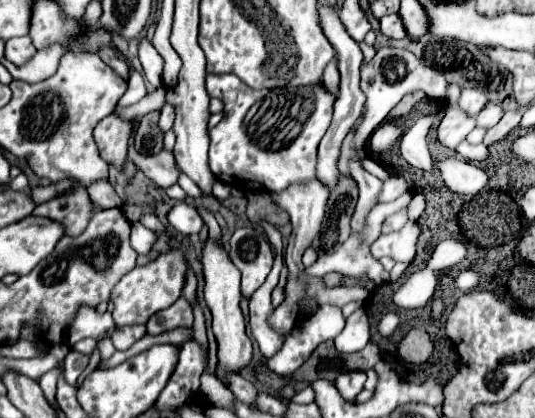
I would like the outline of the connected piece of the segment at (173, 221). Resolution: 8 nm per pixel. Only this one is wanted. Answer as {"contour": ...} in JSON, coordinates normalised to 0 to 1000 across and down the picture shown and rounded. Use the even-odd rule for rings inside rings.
{"contour":[[[344,481],[329,486],[329,490],[314,505],[310,524],[314,524],[314,533],[318,533],[329,553],[336,553],[336,557],[344,557],[344,562],[374,557],[374,548],[381,543],[381,533],[378,533],[374,514],[366,510],[366,500],[363,500],[359,490],[344,486]]]}

